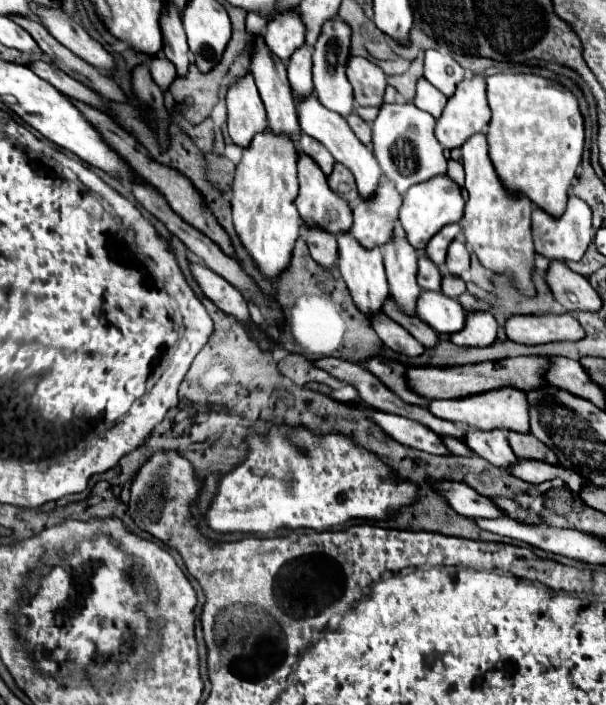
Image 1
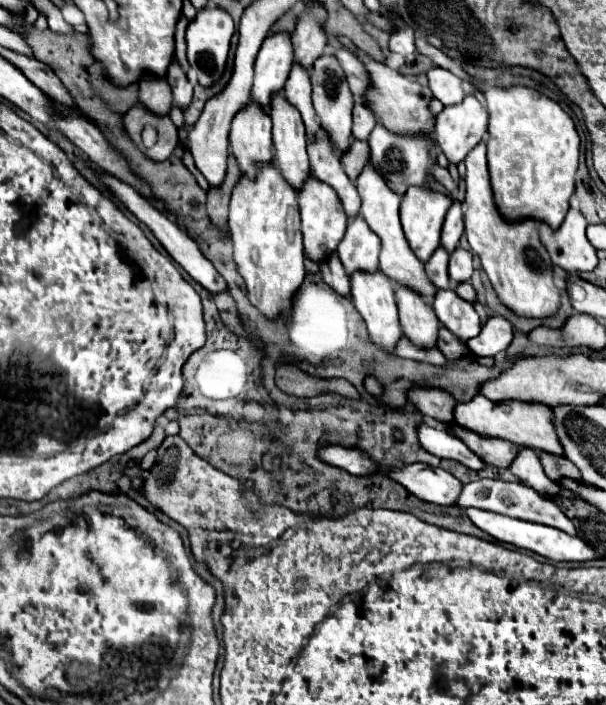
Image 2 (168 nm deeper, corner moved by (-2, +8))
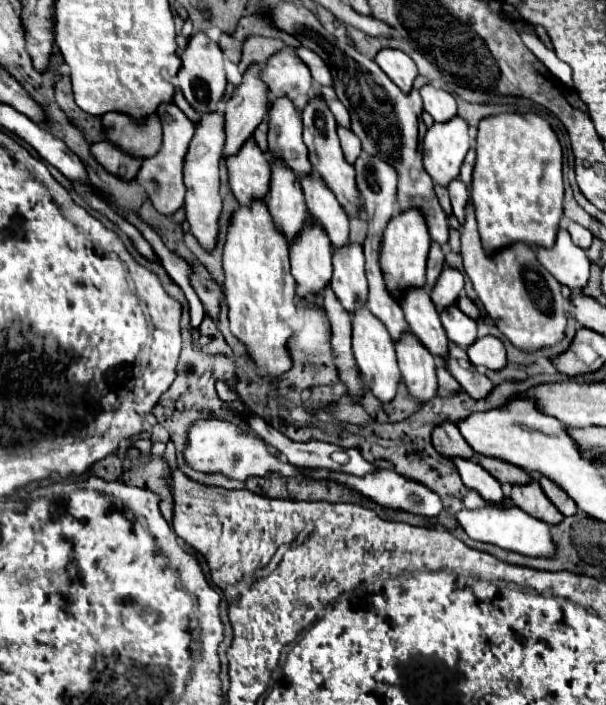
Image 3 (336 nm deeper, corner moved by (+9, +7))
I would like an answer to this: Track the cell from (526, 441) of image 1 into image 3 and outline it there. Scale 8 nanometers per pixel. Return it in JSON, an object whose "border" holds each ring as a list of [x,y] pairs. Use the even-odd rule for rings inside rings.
{"border":[[[539,478],[539,484],[541,484],[545,496],[555,504],[555,508],[557,508],[563,516],[573,516],[573,514],[579,512],[577,506],[575,506],[575,502],[573,502],[561,488],[557,488],[553,482],[549,482],[547,478]]]}

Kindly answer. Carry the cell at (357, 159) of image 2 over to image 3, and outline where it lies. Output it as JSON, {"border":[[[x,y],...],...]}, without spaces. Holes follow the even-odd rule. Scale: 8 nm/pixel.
{"border":[[[337,128],[337,134],[339,134],[339,140],[341,140],[341,148],[343,148],[343,154],[345,154],[345,160],[349,164],[353,164],[357,160],[357,156],[361,154],[361,142],[359,138],[349,130],[349,128]]]}

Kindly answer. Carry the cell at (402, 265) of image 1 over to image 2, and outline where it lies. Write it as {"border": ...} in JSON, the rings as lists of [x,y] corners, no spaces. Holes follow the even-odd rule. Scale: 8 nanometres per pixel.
{"border":[[[396,285],[396,303],[404,335],[418,347],[436,345],[440,321],[436,319],[432,305],[424,305],[418,293],[412,293],[412,289],[404,289],[402,285]]]}

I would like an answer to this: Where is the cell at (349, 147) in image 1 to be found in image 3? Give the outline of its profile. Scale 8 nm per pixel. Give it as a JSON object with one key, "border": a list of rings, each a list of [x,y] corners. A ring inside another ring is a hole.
{"border":[[[413,288],[403,294],[401,308],[411,326],[411,332],[433,354],[435,360],[445,360],[449,350],[449,338],[441,326],[439,312],[433,308],[429,292],[425,288]]]}

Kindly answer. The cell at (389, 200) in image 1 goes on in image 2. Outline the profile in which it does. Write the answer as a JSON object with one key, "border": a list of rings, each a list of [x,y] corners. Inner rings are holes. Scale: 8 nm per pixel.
{"border":[[[360,215],[348,221],[346,235],[338,245],[338,255],[348,275],[354,271],[378,271],[380,239],[368,229],[368,223]]]}

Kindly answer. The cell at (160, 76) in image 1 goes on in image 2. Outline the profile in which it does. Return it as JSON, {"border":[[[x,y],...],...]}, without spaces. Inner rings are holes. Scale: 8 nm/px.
{"border":[[[144,75],[140,79],[140,101],[154,113],[168,113],[172,105],[172,87],[166,77]]]}

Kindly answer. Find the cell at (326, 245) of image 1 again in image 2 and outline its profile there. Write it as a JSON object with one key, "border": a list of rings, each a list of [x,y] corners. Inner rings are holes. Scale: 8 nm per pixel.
{"border":[[[332,253],[332,257],[328,257],[328,261],[320,261],[320,273],[322,279],[340,295],[350,295],[350,279],[344,273],[344,265],[340,265],[340,259],[336,257],[336,253]]]}

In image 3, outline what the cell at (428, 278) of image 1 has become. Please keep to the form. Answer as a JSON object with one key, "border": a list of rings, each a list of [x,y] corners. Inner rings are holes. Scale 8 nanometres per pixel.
{"border":[[[431,242],[431,250],[429,250],[429,260],[427,260],[427,288],[433,288],[437,276],[441,274],[445,266],[445,256],[441,252],[441,246],[437,242]]]}

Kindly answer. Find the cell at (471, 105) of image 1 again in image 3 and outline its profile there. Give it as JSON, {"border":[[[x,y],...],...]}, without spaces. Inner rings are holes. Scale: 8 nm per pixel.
{"border":[[[455,116],[445,124],[433,124],[423,138],[423,166],[435,184],[449,186],[469,150],[469,126]]]}

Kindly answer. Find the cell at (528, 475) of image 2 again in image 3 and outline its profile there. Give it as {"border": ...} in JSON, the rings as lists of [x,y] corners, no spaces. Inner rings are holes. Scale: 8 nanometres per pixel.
{"border":[[[531,482],[527,486],[513,486],[511,500],[517,508],[525,510],[527,514],[533,514],[533,518],[553,526],[563,522],[563,514],[557,512],[557,508],[549,502],[549,498],[543,494],[539,482]]]}

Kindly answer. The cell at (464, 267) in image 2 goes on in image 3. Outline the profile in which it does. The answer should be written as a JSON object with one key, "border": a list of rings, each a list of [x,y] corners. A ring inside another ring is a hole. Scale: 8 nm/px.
{"border":[[[445,266],[445,270],[441,272],[437,284],[431,290],[431,300],[437,308],[437,312],[455,306],[457,298],[463,294],[463,274],[455,268]]]}

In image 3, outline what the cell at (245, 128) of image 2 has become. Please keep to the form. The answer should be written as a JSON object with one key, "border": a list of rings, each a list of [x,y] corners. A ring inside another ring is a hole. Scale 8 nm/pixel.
{"border":[[[249,138],[239,154],[227,158],[229,186],[241,206],[251,206],[253,200],[263,200],[269,192],[271,166],[267,156]]]}

